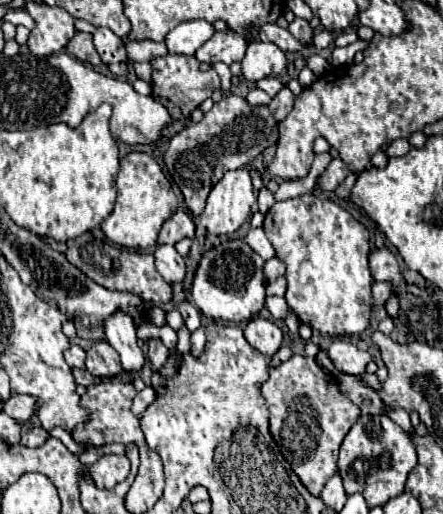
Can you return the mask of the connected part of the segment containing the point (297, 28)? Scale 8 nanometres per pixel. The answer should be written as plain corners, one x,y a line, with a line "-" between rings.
295,17
295,21
289,25
289,31
291,31
291,35
295,35
295,39
299,39
303,43
311,43
313,41
313,29
311,29
307,19

